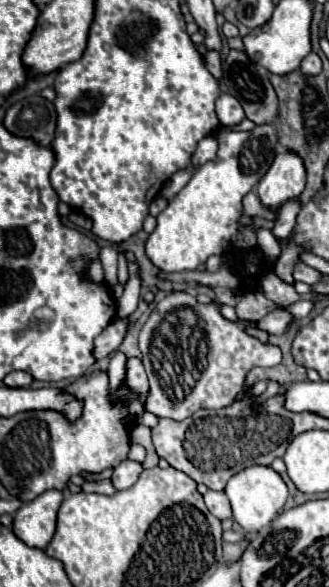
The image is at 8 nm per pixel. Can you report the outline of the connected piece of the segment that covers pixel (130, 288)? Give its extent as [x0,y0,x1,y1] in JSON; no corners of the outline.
[116,253,140,317]

